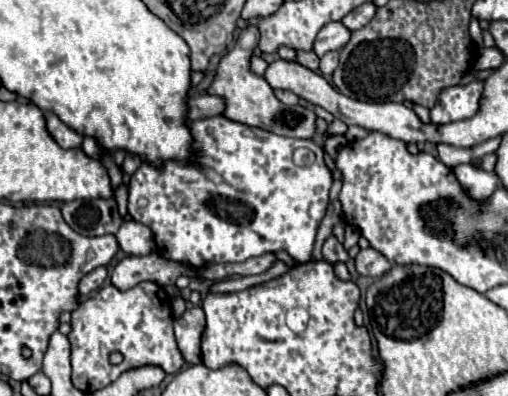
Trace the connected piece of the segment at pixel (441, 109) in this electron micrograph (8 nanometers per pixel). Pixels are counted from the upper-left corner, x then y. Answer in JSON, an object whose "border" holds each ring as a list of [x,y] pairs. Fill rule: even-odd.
{"border":[[[472,81],[468,85],[454,85],[450,89],[444,89],[438,97],[436,107],[430,111],[432,123],[446,125],[474,117],[480,109],[482,89],[482,81]]]}

